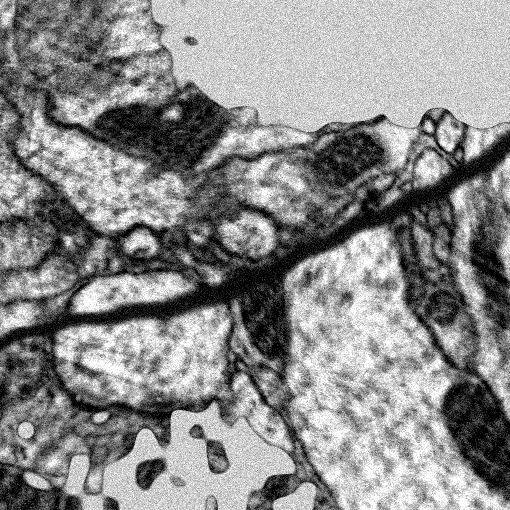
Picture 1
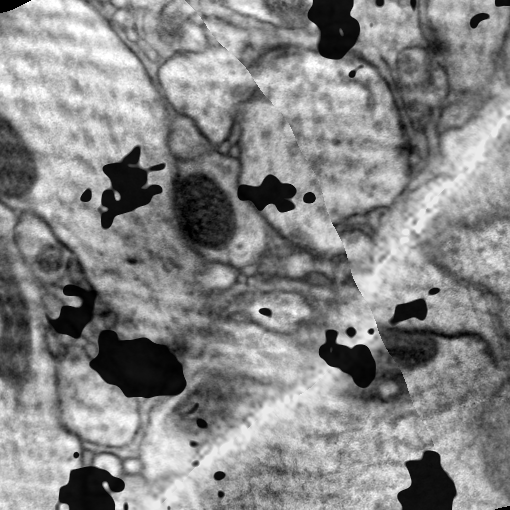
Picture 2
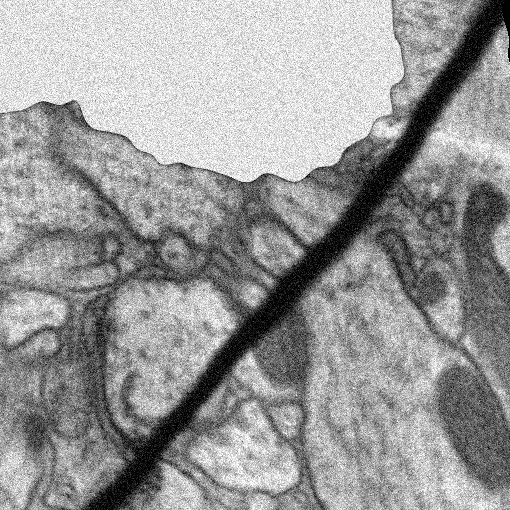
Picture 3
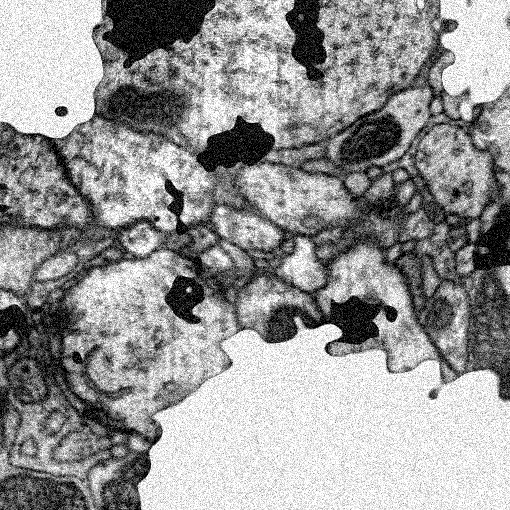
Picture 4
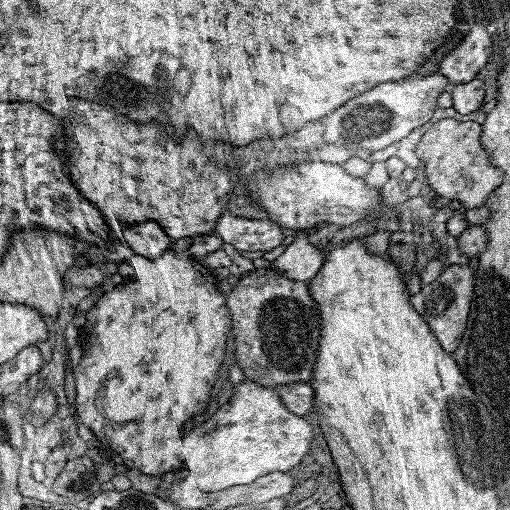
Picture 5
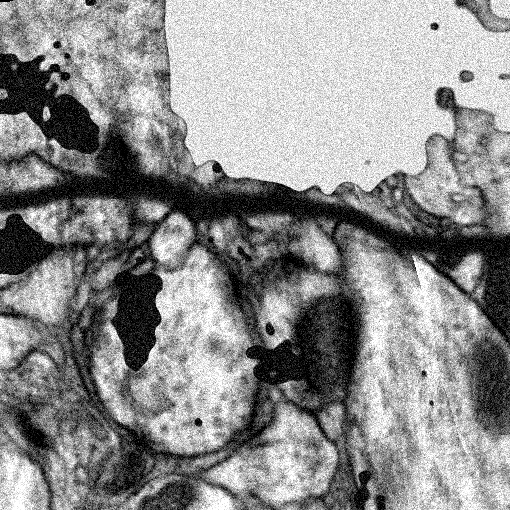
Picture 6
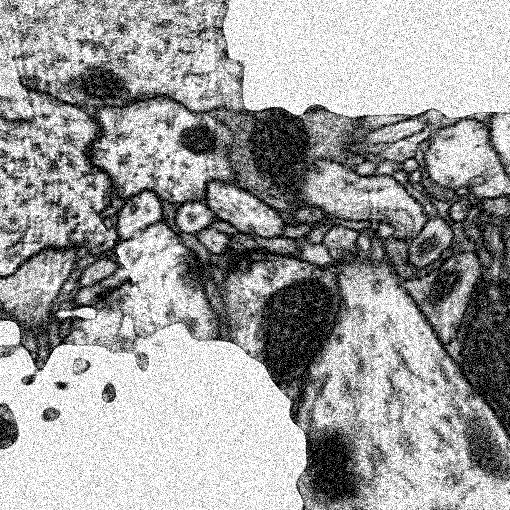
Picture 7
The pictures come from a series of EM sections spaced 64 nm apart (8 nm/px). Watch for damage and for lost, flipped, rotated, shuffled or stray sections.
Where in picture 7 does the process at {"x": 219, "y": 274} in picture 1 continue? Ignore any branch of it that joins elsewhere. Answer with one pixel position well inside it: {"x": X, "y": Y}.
{"x": 215, "y": 241}

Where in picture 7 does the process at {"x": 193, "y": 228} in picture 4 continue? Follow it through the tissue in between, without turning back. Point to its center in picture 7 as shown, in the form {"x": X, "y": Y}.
{"x": 191, "y": 216}

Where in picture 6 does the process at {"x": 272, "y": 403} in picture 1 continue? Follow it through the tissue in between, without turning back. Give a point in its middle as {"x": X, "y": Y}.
{"x": 332, "y": 419}

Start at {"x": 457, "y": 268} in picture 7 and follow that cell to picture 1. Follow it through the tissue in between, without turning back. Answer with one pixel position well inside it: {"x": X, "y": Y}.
{"x": 442, "y": 308}

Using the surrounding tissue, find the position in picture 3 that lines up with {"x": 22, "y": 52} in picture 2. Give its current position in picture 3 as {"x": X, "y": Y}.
{"x": 426, "y": 508}

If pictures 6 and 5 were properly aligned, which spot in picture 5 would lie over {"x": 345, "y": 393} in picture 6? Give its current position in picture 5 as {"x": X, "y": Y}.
{"x": 314, "y": 379}

